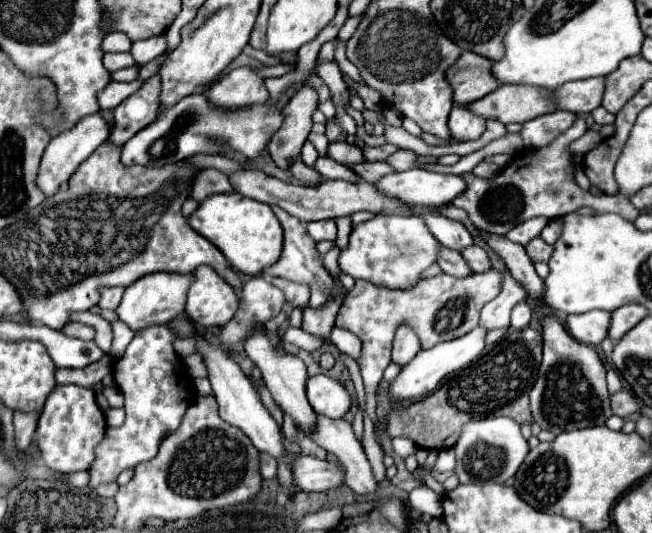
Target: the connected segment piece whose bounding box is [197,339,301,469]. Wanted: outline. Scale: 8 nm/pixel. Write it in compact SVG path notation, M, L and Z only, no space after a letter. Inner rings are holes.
M199 339L199 345L197 345L199 353L205 357L205 363L207 363L207 369L209 369L209 381L211 381L211 387L213 387L213 397L217 399L219 403L219 415L223 421L227 421L229 425L235 425L239 427L249 439L251 443L255 445L257 451L261 453L269 453L271 457L275 457L277 461L279 459L285 459L287 461L287 467L293 469L295 461L301 457L299 453L289 453L283 445L283 437L281 437L281 427L275 423L275 419L267 413L267 409L261 405L249 377L239 369L239 365L235 361L231 361L223 351L221 347L217 345L209 345L205 339Z

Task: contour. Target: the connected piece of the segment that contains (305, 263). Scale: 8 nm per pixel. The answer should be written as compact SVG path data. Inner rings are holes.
M273 207L273 211L275 211L277 219L281 221L281 227L283 227L283 231L285 231L283 255L281 255L281 259L279 259L275 265L267 267L265 273L269 273L271 277L283 277L283 279L289 279L289 281L295 281L295 283L305 283L305 285L309 285L309 289L311 289L311 307L319 307L319 305L323 305L325 301L333 299L333 297L337 295L337 287L335 287L331 275L329 275L329 273L325 271L325 267L323 267L321 255L319 255L317 249L315 249L315 241L307 235L305 223L301 223L301 221L295 219L295 217L291 217L289 213L285 213L285 211L279 209L279 207Z

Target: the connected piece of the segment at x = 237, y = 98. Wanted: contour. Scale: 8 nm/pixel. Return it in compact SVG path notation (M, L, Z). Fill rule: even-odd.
M243 65L229 71L221 81L217 81L207 91L207 97L215 107L235 109L251 103L263 103L267 101L269 93L265 79L259 75L259 69L253 65Z

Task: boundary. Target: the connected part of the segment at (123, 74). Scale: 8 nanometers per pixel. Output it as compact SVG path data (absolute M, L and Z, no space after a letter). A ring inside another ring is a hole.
M137 65L137 67L119 69L119 71L111 73L111 79L113 79L113 81L133 81L133 79L137 77L137 69L139 69L139 65Z

